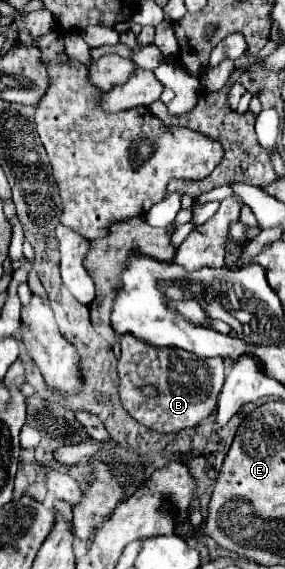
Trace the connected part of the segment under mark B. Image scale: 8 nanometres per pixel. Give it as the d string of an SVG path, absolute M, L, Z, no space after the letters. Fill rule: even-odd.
M125 334L121 338L121 358L117 368L123 406L135 420L159 432L191 428L211 416L217 408L217 398L225 382L221 358L197 358L197 354L187 354L187 350L173 348L153 350L151 346L145 346L145 342L137 342L133 334ZM143 386L153 386L157 390L155 398L145 398Z

